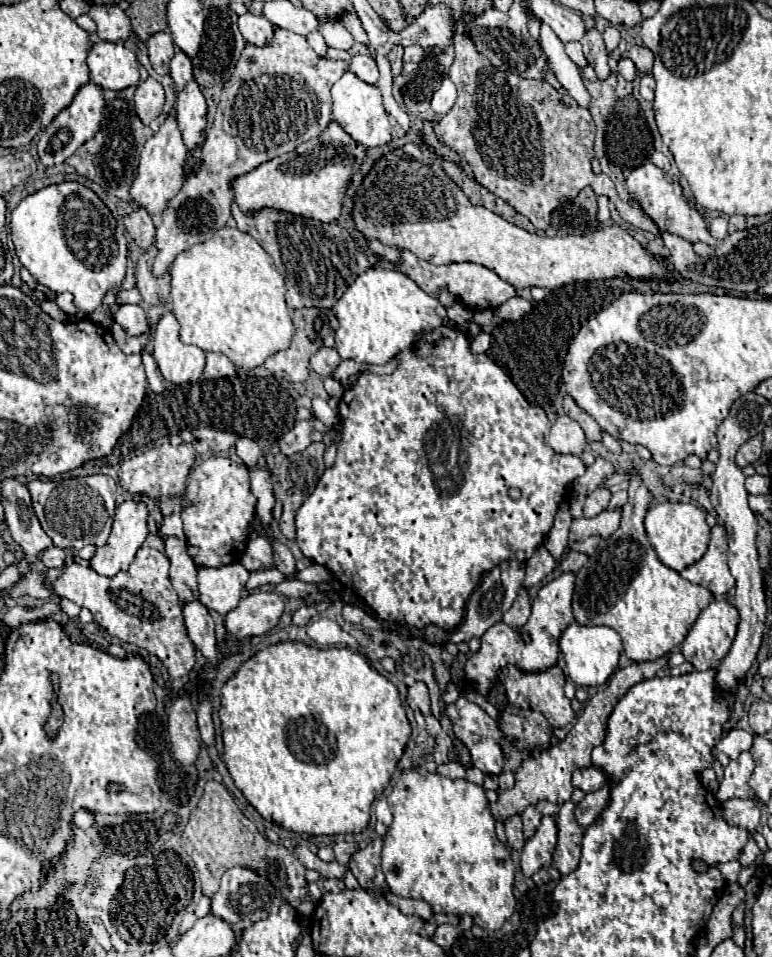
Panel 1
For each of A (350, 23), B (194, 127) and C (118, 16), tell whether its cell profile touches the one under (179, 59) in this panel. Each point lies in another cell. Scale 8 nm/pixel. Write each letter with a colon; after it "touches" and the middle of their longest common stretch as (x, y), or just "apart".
A: apart
B: touches (184, 85)
C: apart

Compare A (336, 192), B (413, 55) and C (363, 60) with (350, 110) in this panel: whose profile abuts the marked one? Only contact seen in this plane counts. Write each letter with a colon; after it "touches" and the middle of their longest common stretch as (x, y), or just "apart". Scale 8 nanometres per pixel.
A: touches (348, 133)
B: apart
C: touches (361, 79)

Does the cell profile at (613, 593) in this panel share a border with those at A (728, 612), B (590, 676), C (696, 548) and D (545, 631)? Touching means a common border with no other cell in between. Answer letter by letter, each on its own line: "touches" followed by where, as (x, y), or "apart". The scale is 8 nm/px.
A: touches (693, 623)
B: touches (604, 625)
C: touches (653, 546)
D: touches (572, 599)

